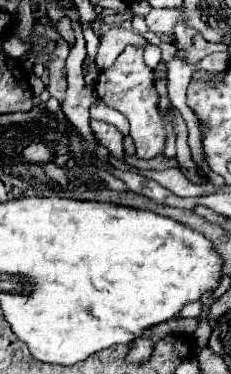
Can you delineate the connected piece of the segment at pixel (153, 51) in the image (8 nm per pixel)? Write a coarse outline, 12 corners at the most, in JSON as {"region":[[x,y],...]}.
{"region":[[156,44],[144,48],[144,62],[156,70],[162,50]]}

